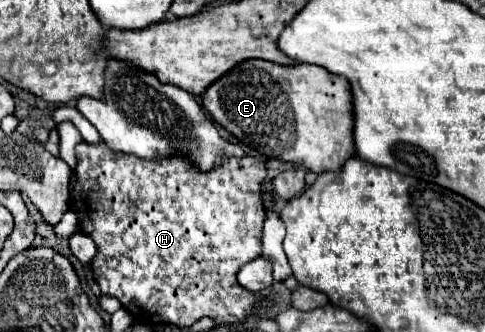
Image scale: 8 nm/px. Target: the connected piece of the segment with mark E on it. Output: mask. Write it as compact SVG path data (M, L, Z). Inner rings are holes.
M245 60L215 80L203 94L201 102L205 112L223 130L235 136L239 142L251 146L265 158L277 158L303 166L313 172L339 170L353 150L353 126L351 126L351 92L349 82L313 64L273 64L267 60Z

